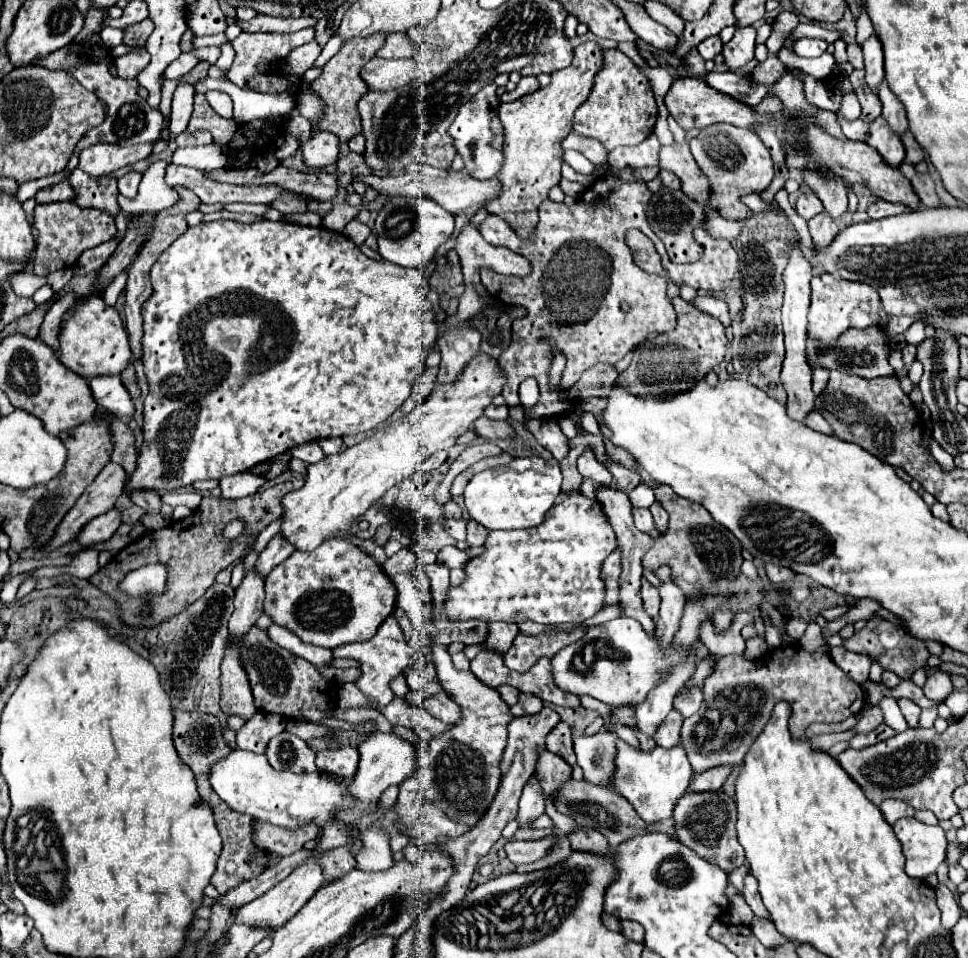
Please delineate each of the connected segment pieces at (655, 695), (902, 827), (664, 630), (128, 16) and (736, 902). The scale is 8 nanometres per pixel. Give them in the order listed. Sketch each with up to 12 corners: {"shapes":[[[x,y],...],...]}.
{"shapes":[[[697,659],[677,667],[635,709],[635,727],[647,737],[673,709],[673,699]],[[915,817],[893,825],[905,873],[925,879],[945,861],[941,827]],[[669,567],[655,575],[661,591],[661,611],[655,621],[659,639],[673,639],[683,617],[685,595],[671,583]],[[129,1],[119,19],[107,26],[123,29],[147,19],[145,1]],[[729,887],[729,913],[733,923],[749,925],[753,911]]]}

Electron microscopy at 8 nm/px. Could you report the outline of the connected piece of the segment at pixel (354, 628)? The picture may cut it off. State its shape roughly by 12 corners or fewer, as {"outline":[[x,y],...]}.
{"outline":[[345,539],[267,575],[273,623],[325,649],[371,639],[395,587]]}

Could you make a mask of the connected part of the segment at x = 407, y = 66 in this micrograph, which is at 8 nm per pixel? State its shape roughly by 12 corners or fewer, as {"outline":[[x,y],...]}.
{"outline":[[379,59],[361,67],[371,91],[413,81],[415,59]]}

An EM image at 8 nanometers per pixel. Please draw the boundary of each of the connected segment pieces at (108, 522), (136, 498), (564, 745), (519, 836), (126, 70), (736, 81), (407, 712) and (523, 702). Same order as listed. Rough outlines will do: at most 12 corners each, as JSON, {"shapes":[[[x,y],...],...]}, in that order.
{"shapes":[[[117,509],[91,519],[77,533],[81,547],[107,541],[121,525]],[[135,491],[129,495],[149,515],[159,515],[157,491]],[[567,723],[545,737],[549,751],[575,765],[573,737]],[[517,829],[510,840],[539,840],[555,829],[525,831]],[[149,53],[115,59],[117,75],[131,79],[149,65]],[[709,71],[705,81],[755,107],[767,93],[733,71]],[[395,697],[379,709],[391,725],[425,727],[433,737],[453,725]],[[519,693],[511,707],[515,717],[535,715],[543,709],[543,701],[529,693]]]}

